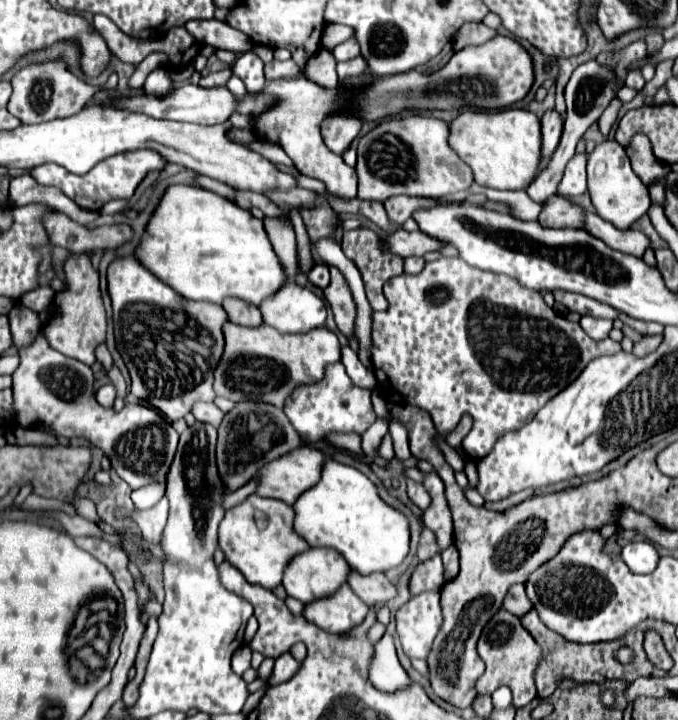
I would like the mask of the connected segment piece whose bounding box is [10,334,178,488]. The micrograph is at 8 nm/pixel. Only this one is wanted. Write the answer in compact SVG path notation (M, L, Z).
M42 334L30 348L20 350L20 366L12 378L14 412L10 414L10 420L16 420L24 428L44 422L66 438L88 438L94 446L104 450L112 468L132 488L150 482L166 482L166 472L178 444L178 432L156 410L140 404L126 404L120 412L102 408L92 394L94 380L90 366L52 350Z

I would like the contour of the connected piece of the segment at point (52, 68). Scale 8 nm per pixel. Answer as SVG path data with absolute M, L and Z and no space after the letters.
M50 62L50 64L28 64L12 78L12 100L10 100L10 114L20 118L22 124L40 124L44 120L66 118L74 112L84 108L96 88L88 86L86 82L78 80L72 72L66 70L64 62Z

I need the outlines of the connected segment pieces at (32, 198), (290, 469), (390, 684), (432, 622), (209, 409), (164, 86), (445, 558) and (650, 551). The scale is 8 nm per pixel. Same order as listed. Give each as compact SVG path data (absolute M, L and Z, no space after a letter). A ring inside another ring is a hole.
M30 174L12 178L10 182L10 196L12 196L12 206L26 206L26 204L44 204L52 210L60 210L66 216L74 218L78 224L88 224L92 222L98 214L86 212L78 208L68 196L64 196L62 190L52 188L52 186L42 186L38 184Z
M302 446L298 450L292 450L276 460L272 460L270 464L264 464L258 474L256 474L256 492L258 496L266 496L266 498L276 498L282 500L286 504L294 504L296 498L306 492L308 488L312 488L322 472L322 464L324 464L324 454L312 446Z
M384 634L374 644L374 654L372 654L372 662L368 668L368 678L370 678L372 686L380 692L398 692L398 690L410 688L412 680L398 662L394 640L390 634Z
M422 592L410 598L396 612L396 626L404 652L410 658L426 658L430 644L442 626L440 594Z
M196 402L192 406L192 414L196 416L196 420L210 422L214 426L218 426L222 422L222 416L224 416L224 412L214 402Z
M156 68L154 72L148 74L143 89L146 94L164 98L164 96L168 96L168 94L174 90L174 84L172 84L172 80L170 80L170 74L168 74L164 68Z
M454 546L442 552L442 562L444 562L444 580L454 580L454 576L458 574L458 552Z
M642 540L642 542L630 542L622 548L622 560L626 566L636 572L636 574L650 574L658 566L658 552L652 542Z

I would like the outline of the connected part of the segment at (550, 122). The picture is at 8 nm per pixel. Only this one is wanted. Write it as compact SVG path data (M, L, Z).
M550 110L542 116L540 122L542 122L542 160L548 162L562 136L562 118L556 110Z

